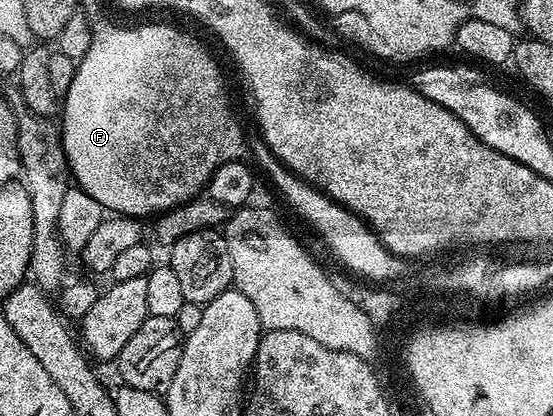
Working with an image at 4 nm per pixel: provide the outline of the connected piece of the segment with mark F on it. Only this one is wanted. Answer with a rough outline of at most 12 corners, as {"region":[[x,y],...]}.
{"region":[[92,33],[64,97],[73,182],[157,217],[235,162],[214,63]]}

